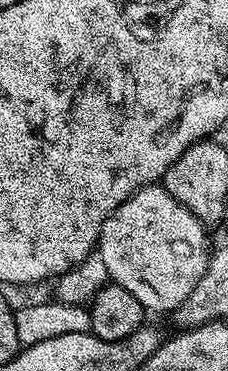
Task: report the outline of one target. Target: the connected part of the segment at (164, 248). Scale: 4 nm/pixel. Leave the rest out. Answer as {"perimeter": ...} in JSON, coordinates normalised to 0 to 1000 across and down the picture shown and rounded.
{"perimeter":[[[680,496],[614,507],[561,539],[544,539],[544,550],[526,550],[526,561],[509,561],[474,593],[456,593],[421,679],[456,701],[456,722],[474,722],[482,760],[561,776],[561,787],[614,809],[645,841],[763,841],[825,809],[917,717],[930,666],[904,655],[904,631],[912,620],[886,596],[842,582],[842,571],[825,571],[825,561],[807,561],[807,550],[789,550],[789,539],[750,528],[706,496]]]}

